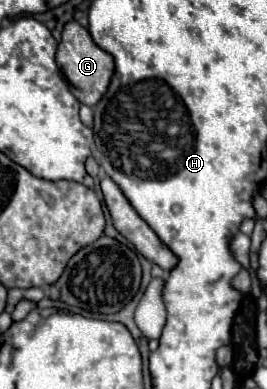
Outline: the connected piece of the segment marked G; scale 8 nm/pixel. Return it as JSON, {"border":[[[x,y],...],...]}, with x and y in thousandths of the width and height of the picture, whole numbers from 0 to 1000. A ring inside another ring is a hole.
{"border":[[[281,51],[251,57],[243,72],[236,72],[236,93],[228,93],[228,108],[221,108],[221,123],[213,123],[213,165],[221,165],[228,185],[243,190],[281,252],[303,267],[326,267],[326,272],[356,272],[386,252],[386,242],[401,237],[408,206],[416,206],[416,195],[431,185],[423,144],[401,139],[393,129],[378,129],[348,108],[333,77],[311,72]]]}

